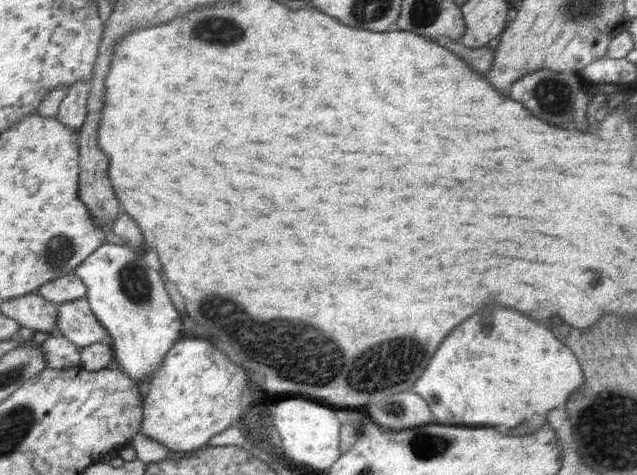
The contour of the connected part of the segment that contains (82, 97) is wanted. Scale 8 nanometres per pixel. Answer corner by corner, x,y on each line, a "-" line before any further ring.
88,79
77,81
60,102
55,118
66,127
80,129
88,113
87,101
90,90

